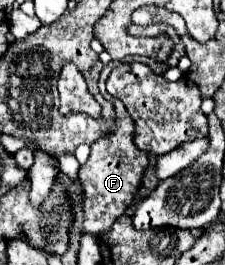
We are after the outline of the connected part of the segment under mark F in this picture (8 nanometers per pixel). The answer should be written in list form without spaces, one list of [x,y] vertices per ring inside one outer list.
[[[105,65],[100,73],[100,93],[112,101],[114,111],[116,111],[116,119],[114,119],[114,129],[110,129],[110,133],[106,137],[102,137],[102,141],[96,141],[92,145],[92,153],[88,157],[88,161],[80,167],[80,181],[86,193],[86,203],[84,203],[84,213],[86,213],[86,221],[84,221],[84,229],[88,233],[100,235],[102,231],[108,231],[112,227],[112,223],[126,211],[126,207],[132,203],[136,191],[140,189],[140,181],[144,175],[144,167],[148,163],[148,157],[144,151],[136,149],[132,135],[134,135],[134,121],[128,115],[128,111],[124,109],[122,101],[118,101],[116,97],[108,95],[104,83],[110,75],[112,67]]]

